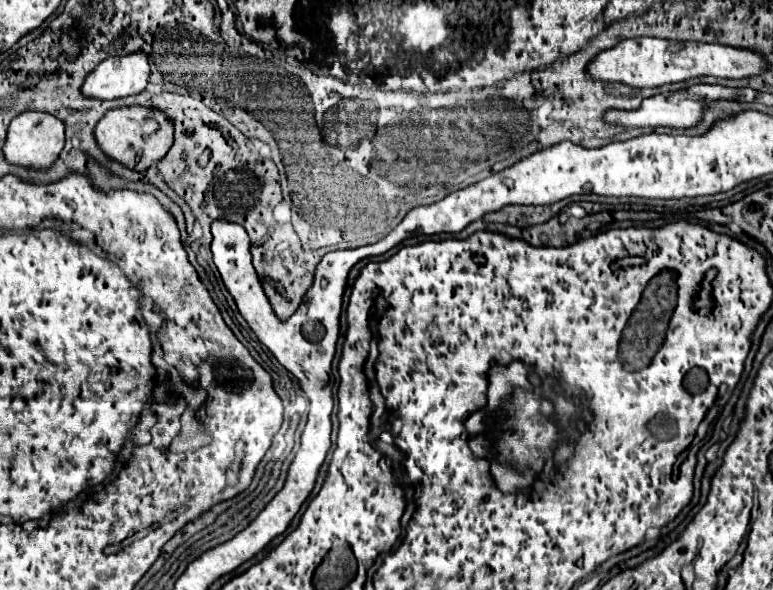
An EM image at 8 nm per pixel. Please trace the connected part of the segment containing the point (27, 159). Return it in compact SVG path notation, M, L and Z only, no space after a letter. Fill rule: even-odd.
M23 112L23 114L15 116L9 124L3 154L7 156L7 162L11 162L11 164L47 168L57 160L59 152L63 150L63 142L65 142L63 120L59 120L57 116L47 114L47 112Z

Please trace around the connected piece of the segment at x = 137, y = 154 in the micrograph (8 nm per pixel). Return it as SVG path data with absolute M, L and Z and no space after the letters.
M119 106L109 110L97 124L95 128L97 144L103 148L107 156L113 160L135 168L137 172L147 170L153 162L161 160L167 150L173 144L173 122L171 118L161 112L159 108L149 108L149 106Z

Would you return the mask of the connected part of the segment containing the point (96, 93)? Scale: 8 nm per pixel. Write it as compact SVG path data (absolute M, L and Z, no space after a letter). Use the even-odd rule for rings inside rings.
M143 50L105 58L83 84L83 94L99 100L133 96L145 90L149 80L149 56Z

